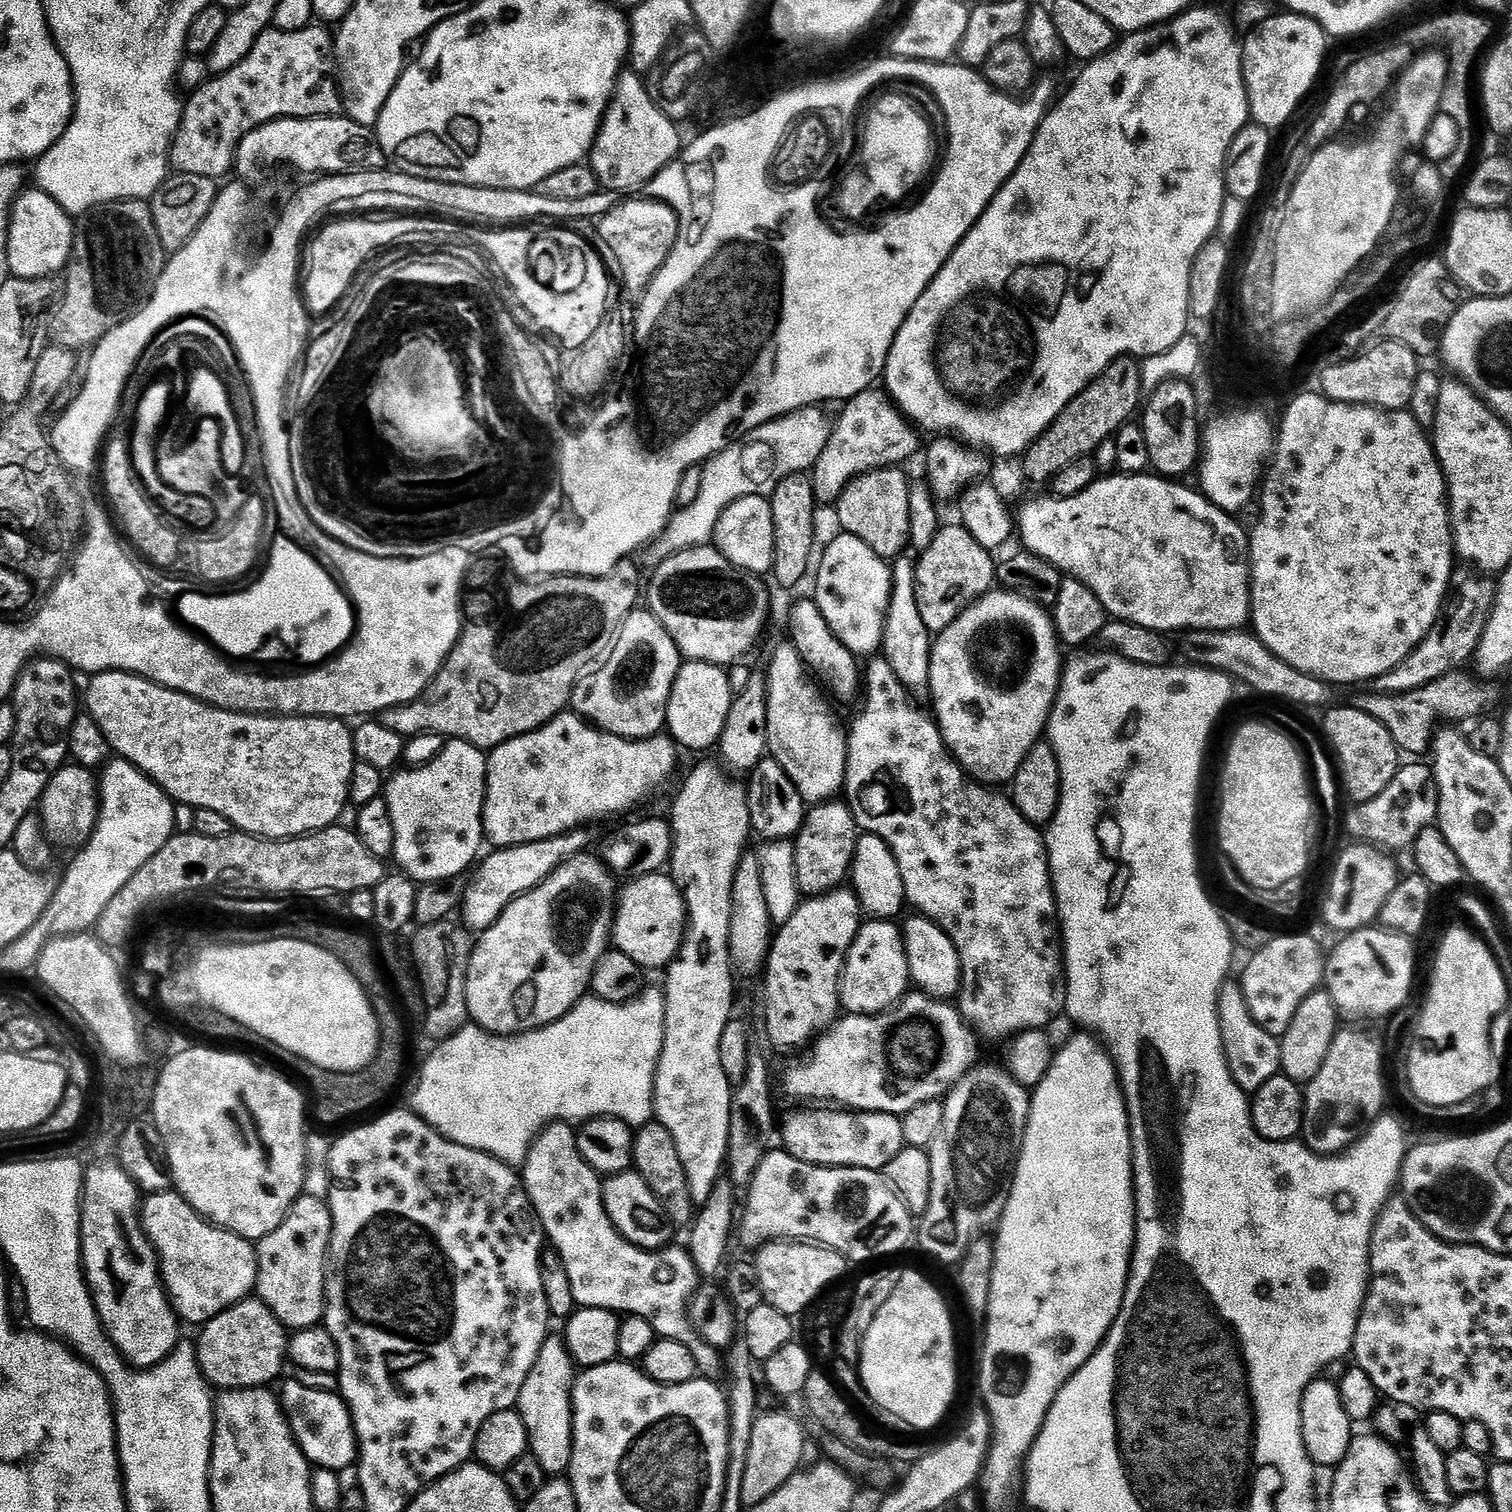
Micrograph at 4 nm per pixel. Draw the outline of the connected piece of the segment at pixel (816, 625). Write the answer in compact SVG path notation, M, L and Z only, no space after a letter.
M808 598L808 600L800 600L793 606L792 613L788 616L788 628L792 631L790 641L797 648L801 658L804 660L805 666L810 673L818 677L819 683L823 685L832 696L834 694L840 700L848 700L855 692L857 695L862 682L861 667L859 666L858 668L856 666L856 663L858 663L857 657L849 648L842 646L842 642L838 642L834 630L830 630L830 626L826 626L826 618L822 618L822 610L818 610L815 599Z

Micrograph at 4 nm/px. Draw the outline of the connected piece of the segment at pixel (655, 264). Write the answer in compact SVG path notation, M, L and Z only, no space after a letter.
M630 198L628 202L617 203L604 217L599 219L598 234L603 244L614 256L627 290L640 296L646 291L657 271L665 263L664 254L668 246L676 240L680 223L675 211L666 204L647 200Z

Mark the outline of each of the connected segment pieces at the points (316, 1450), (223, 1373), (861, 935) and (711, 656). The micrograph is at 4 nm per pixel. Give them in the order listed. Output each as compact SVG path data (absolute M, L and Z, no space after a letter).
M288 1378L278 1388L278 1399L288 1418L288 1425L292 1428L292 1436L297 1446L304 1451L309 1465L317 1469L329 1468L340 1474L343 1473L343 1468L348 1468L351 1464L353 1467L357 1463L358 1445L352 1425L352 1411L344 1403L343 1396L310 1390L295 1378Z
M249 1298L240 1301L240 1303L235 1304L233 1308L227 1308L222 1314L218 1314L212 1320L209 1320L207 1324L203 1325L199 1329L200 1341L197 1339L195 1341L195 1352L196 1361L200 1364L200 1372L204 1376L205 1380L208 1381L209 1385L216 1390L227 1390L229 1388L262 1388L271 1385L271 1380L275 1378L280 1372L280 1367L286 1364L286 1353L288 1351L288 1337L289 1333L286 1331L283 1324L273 1312L262 1303L259 1298Z
M875 918L861 923L840 977L843 1011L853 1016L874 1016L877 1012L886 1012L904 999L909 988L910 963L901 925L892 920Z
M714 546L675 552L655 567L646 608L666 626L681 657L721 666L743 661L768 618L768 588L763 579L735 568Z

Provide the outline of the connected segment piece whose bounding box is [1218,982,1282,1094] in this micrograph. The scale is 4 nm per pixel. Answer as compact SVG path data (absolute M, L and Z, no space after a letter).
M1228 982L1220 989L1218 1018L1222 1030L1224 1053L1228 1059L1228 1069L1234 1082L1246 1093L1254 1094L1270 1078L1281 1075L1280 1049L1281 1041L1271 1036L1250 1014L1239 983Z

